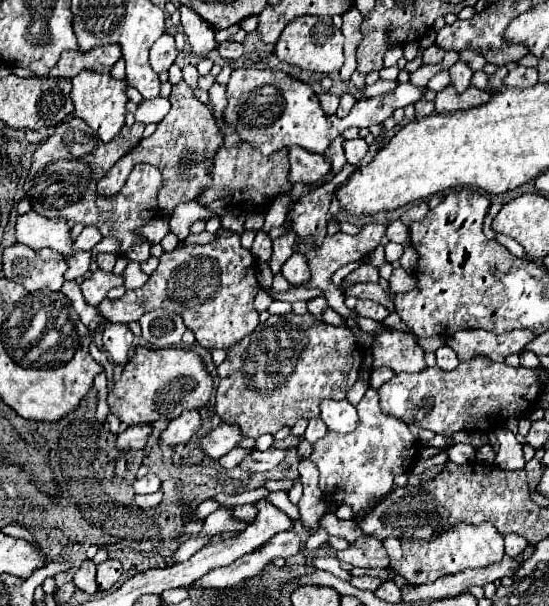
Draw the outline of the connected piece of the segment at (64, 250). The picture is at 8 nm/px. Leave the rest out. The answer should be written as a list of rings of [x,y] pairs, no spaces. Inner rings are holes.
[[[29,212],[17,218],[17,242],[39,250],[53,248],[63,256],[73,254],[73,238],[67,220],[63,218],[43,218],[37,212]]]

